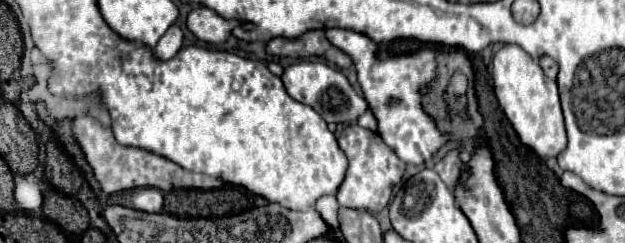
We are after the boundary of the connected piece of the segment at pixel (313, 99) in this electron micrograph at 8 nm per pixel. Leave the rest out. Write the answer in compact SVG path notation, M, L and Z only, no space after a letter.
M301 61L285 69L281 75L287 93L297 99L299 103L305 103L313 107L327 123L353 123L367 111L367 101L355 93L355 89L349 85L347 77L339 73L337 69L331 69L325 63L313 63L313 61Z

